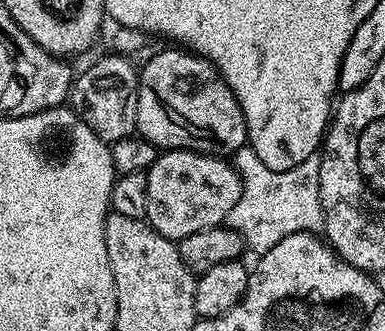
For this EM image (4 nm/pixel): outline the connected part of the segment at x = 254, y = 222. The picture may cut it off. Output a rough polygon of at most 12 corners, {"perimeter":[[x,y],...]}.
{"perimeter":[[246,144],[227,225],[254,255],[324,231],[321,159],[275,172]]}

